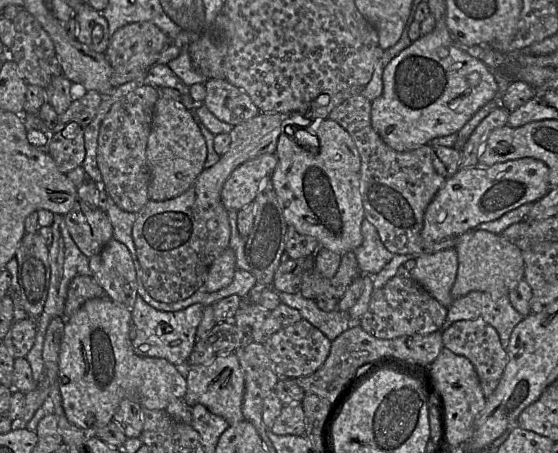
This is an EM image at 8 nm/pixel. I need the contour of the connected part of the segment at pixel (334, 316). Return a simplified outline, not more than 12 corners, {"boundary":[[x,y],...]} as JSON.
{"boundary":[[278,292],[282,303],[330,341],[360,325],[348,312],[325,312],[300,293]]}

